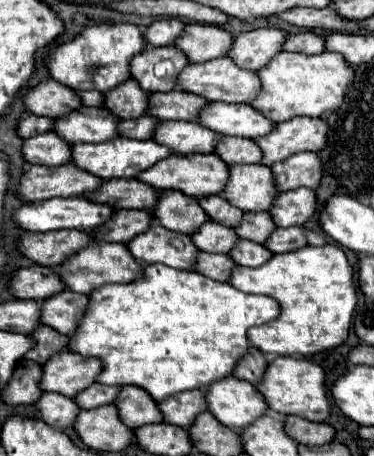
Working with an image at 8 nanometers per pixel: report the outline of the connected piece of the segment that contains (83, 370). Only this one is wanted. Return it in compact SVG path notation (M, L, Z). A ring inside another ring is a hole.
M64 349L44 365L40 387L44 391L74 397L96 383L96 373L100 373L100 361L94 357L80 357L80 353L68 353L68 349Z

